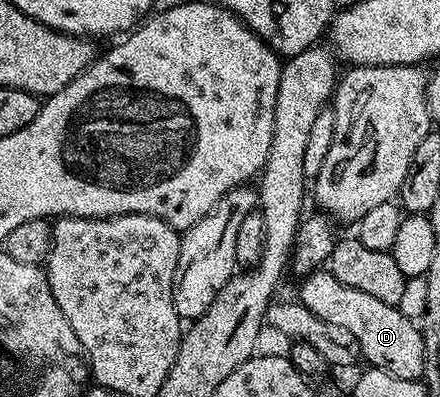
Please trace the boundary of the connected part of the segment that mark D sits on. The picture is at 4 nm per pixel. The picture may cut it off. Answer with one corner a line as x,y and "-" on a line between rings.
327,269
303,276
301,283
304,284
300,287
298,301
306,305
314,317
338,325
338,329
347,329
354,341
358,341
363,362
368,367
390,373
390,377
423,380
424,332
413,320
406,318
399,307
386,305
386,301
378,301
378,297
370,297
370,293
350,289
350,285
342,285

